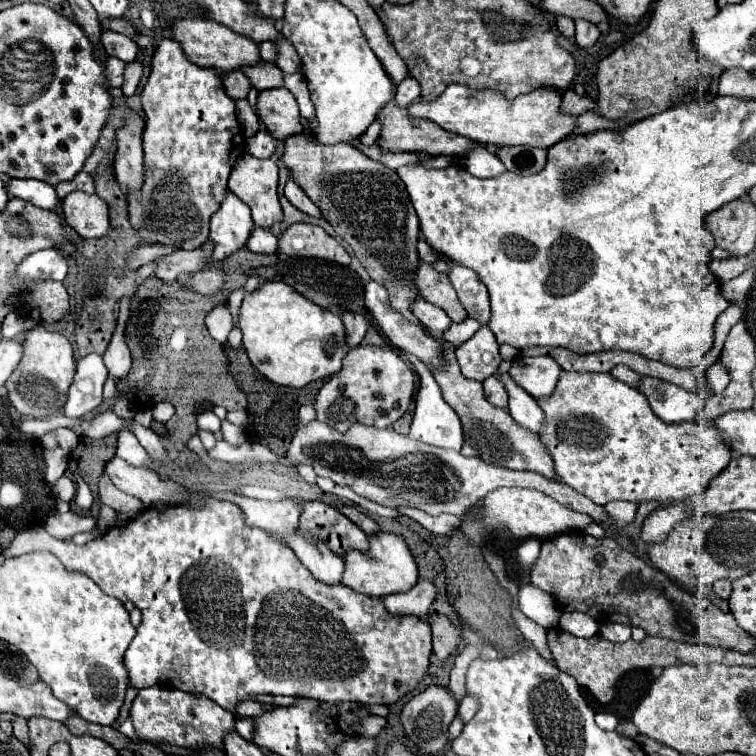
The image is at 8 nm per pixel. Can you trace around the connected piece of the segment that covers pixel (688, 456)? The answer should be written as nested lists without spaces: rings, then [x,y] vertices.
[[[563,371],[557,389],[551,397],[537,401],[545,413],[547,425],[541,433],[541,441],[553,457],[555,471],[559,479],[575,489],[577,493],[589,497],[597,505],[609,501],[631,501],[631,503],[679,503],[691,495],[703,493],[711,479],[715,479],[731,461],[733,451],[721,437],[719,429],[713,423],[697,425],[669,425],[659,421],[651,411],[647,399],[641,391],[625,385],[609,373],[567,373]]]

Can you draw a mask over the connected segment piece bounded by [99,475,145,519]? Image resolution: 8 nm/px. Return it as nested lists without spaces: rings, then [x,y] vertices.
[[[101,475],[101,479],[99,479],[99,497],[101,497],[101,501],[105,505],[109,505],[111,509],[115,509],[117,513],[127,515],[129,519],[133,519],[133,517],[137,517],[137,515],[141,515],[145,511],[143,503],[137,497],[131,497],[127,493],[119,491],[111,483],[109,475]]]

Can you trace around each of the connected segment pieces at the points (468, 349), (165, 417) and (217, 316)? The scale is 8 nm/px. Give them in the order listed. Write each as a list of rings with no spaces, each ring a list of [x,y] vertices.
[[[483,325],[471,339],[459,345],[455,349],[455,355],[459,361],[461,373],[467,379],[475,379],[475,381],[483,381],[491,377],[501,363],[499,345],[487,325]]]
[[[157,403],[157,405],[153,407],[153,417],[155,417],[155,421],[159,421],[159,423],[169,421],[171,415],[173,415],[173,405],[169,405],[169,403]]]
[[[229,307],[213,309],[213,311],[205,317],[205,323],[207,323],[207,329],[209,329],[211,337],[213,337],[217,343],[221,343],[221,345],[227,343],[229,331],[231,331],[231,327],[233,327]]]

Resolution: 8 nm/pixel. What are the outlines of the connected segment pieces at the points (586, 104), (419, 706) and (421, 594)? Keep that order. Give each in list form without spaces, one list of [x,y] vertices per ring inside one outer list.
[[[565,91],[563,93],[563,101],[561,101],[561,113],[565,115],[581,115],[583,111],[593,109],[593,101],[589,97],[579,97],[575,91]]]
[[[429,685],[425,691],[411,697],[407,701],[407,705],[403,707],[403,711],[401,711],[401,723],[405,727],[407,739],[411,743],[415,743],[415,747],[421,753],[437,753],[437,751],[441,751],[445,747],[445,743],[447,743],[447,729],[449,729],[449,723],[457,715],[457,707],[459,707],[459,701],[455,699],[455,695],[447,687]]]
[[[419,581],[413,589],[405,591],[405,593],[387,595],[381,601],[383,601],[385,609],[393,615],[401,615],[401,617],[413,615],[413,617],[425,619],[433,599],[435,599],[435,587],[429,581]]]

